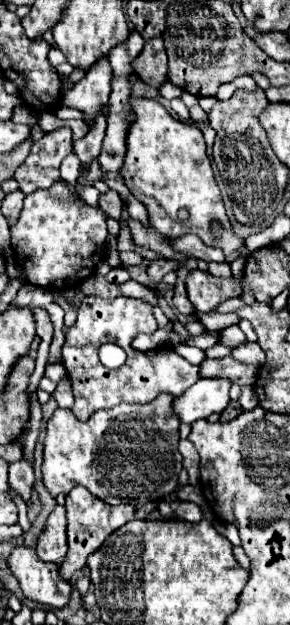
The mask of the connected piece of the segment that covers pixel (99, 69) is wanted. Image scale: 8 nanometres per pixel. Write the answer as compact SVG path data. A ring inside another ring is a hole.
M101 56L93 64L93 68L87 70L85 78L79 80L71 90L63 94L63 104L69 108L83 110L85 122L91 124L91 120L101 112L101 108L109 100L111 78L113 78L113 72L109 68L109 60L107 56Z

